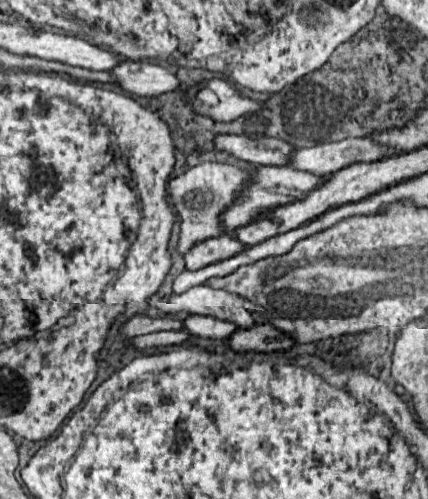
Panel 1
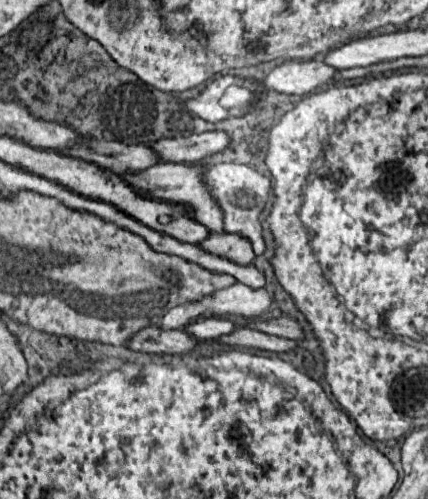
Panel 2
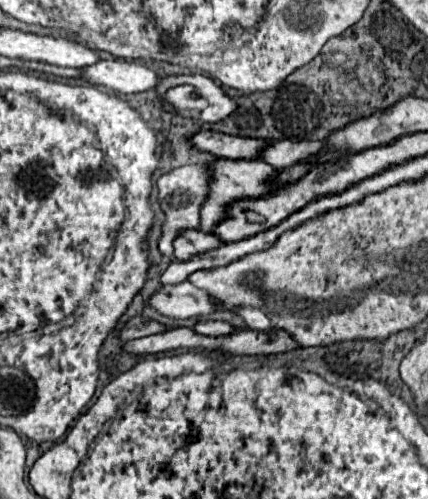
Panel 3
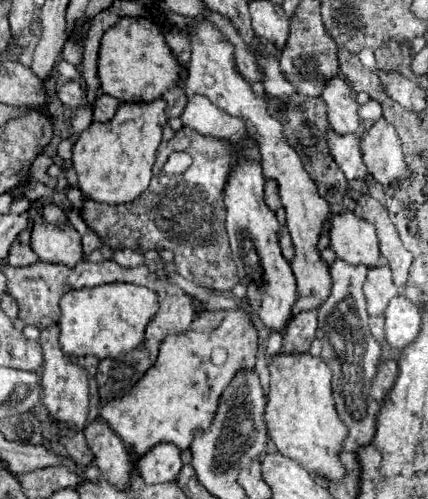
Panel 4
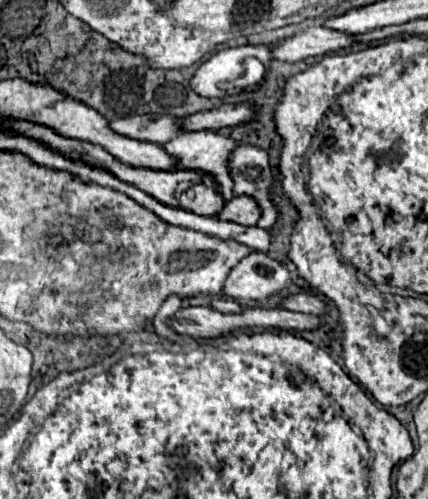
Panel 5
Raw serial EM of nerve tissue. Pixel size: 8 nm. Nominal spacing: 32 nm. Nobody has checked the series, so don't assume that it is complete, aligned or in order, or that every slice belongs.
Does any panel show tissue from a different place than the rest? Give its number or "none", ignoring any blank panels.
4

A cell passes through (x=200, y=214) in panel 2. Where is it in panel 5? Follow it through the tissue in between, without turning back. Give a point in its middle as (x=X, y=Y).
(x=206, y=151)

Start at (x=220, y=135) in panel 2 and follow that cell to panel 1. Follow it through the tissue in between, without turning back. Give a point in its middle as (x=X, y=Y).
(x=272, y=152)

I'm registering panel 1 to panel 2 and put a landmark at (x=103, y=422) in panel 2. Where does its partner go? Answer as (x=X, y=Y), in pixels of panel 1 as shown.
(x=314, y=421)

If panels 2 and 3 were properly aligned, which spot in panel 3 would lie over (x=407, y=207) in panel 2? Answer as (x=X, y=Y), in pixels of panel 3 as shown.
(x=20, y=207)

